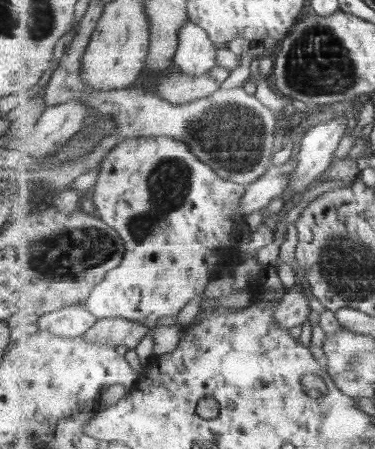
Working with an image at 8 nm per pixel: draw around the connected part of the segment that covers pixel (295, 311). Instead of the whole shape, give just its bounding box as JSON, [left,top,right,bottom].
[274,285,311,329]

